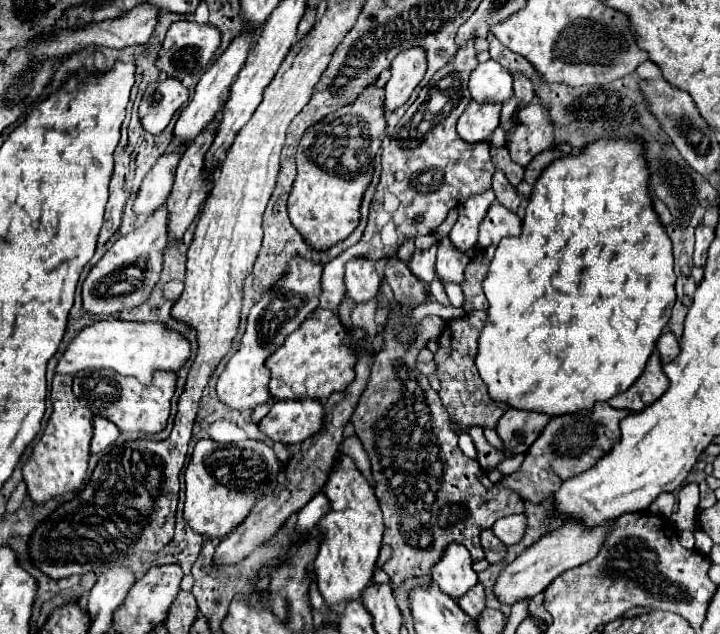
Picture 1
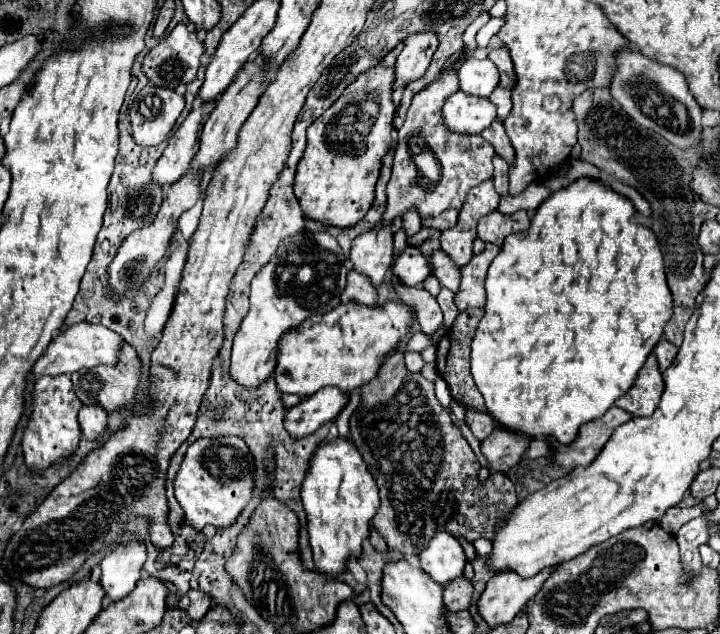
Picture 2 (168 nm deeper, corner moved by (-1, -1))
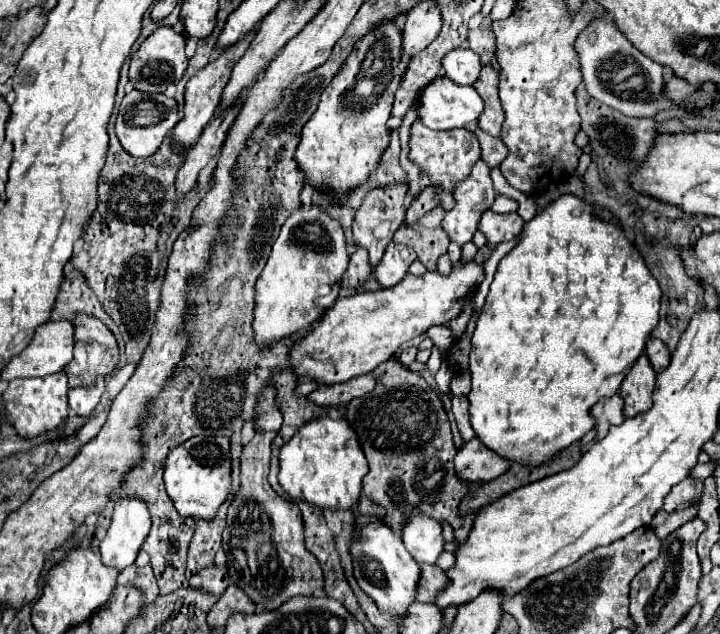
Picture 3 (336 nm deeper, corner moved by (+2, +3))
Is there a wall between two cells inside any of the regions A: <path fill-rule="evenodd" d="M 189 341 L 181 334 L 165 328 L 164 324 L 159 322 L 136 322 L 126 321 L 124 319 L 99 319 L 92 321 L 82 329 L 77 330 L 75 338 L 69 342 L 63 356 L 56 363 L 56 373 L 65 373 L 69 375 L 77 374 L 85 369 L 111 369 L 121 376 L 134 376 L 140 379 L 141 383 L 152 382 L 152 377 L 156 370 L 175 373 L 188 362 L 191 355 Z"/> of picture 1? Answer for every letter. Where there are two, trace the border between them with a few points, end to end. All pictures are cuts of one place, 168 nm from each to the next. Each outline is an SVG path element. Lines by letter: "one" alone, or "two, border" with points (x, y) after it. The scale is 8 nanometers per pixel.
A: one

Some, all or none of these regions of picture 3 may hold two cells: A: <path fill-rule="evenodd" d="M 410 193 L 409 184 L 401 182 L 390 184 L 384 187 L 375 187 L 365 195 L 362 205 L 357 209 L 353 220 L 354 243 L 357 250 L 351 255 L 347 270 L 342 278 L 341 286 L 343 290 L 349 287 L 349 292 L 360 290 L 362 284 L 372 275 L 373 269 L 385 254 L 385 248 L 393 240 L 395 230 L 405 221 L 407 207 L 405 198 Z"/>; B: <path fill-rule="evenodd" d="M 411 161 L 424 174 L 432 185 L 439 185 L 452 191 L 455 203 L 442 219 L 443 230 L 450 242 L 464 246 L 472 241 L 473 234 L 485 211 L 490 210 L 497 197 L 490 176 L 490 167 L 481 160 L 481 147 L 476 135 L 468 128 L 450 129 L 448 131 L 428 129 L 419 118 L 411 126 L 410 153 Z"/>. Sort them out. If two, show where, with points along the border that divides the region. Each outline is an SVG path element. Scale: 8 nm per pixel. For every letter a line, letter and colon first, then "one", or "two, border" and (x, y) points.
A: two, border (357, 246), (361, 245), (365, 249), (368, 262), (373, 268)
B: two, border (480, 159), (474, 164), (464, 179), (460, 180), (453, 187), (453, 190)

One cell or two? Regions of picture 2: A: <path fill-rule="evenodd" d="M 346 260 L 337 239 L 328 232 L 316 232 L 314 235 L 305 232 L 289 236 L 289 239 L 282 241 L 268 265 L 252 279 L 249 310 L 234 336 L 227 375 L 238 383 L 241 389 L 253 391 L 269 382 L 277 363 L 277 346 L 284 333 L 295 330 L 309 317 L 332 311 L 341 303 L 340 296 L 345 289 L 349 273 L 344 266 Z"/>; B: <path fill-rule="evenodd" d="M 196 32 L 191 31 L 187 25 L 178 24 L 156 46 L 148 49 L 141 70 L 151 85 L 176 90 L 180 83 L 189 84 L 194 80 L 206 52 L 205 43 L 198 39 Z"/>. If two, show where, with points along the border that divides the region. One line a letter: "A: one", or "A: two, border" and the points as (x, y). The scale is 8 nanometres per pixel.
A: one
B: one

